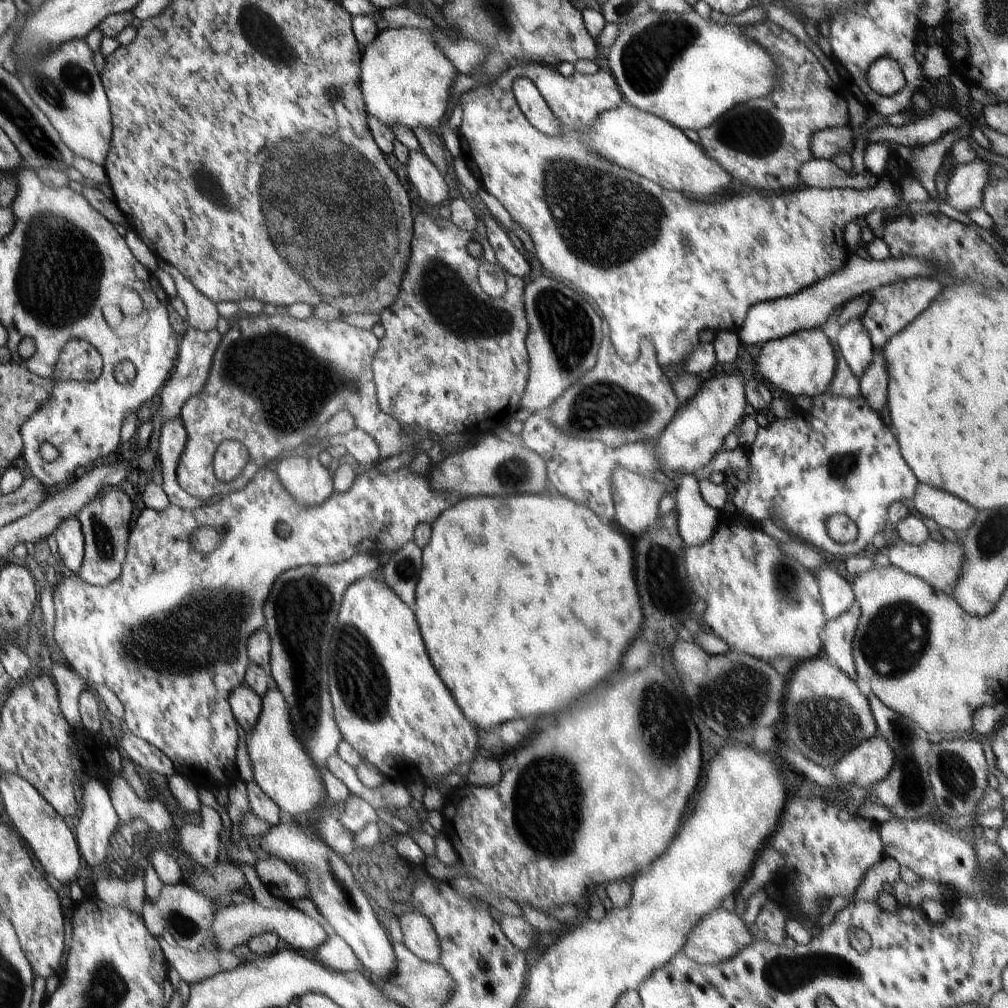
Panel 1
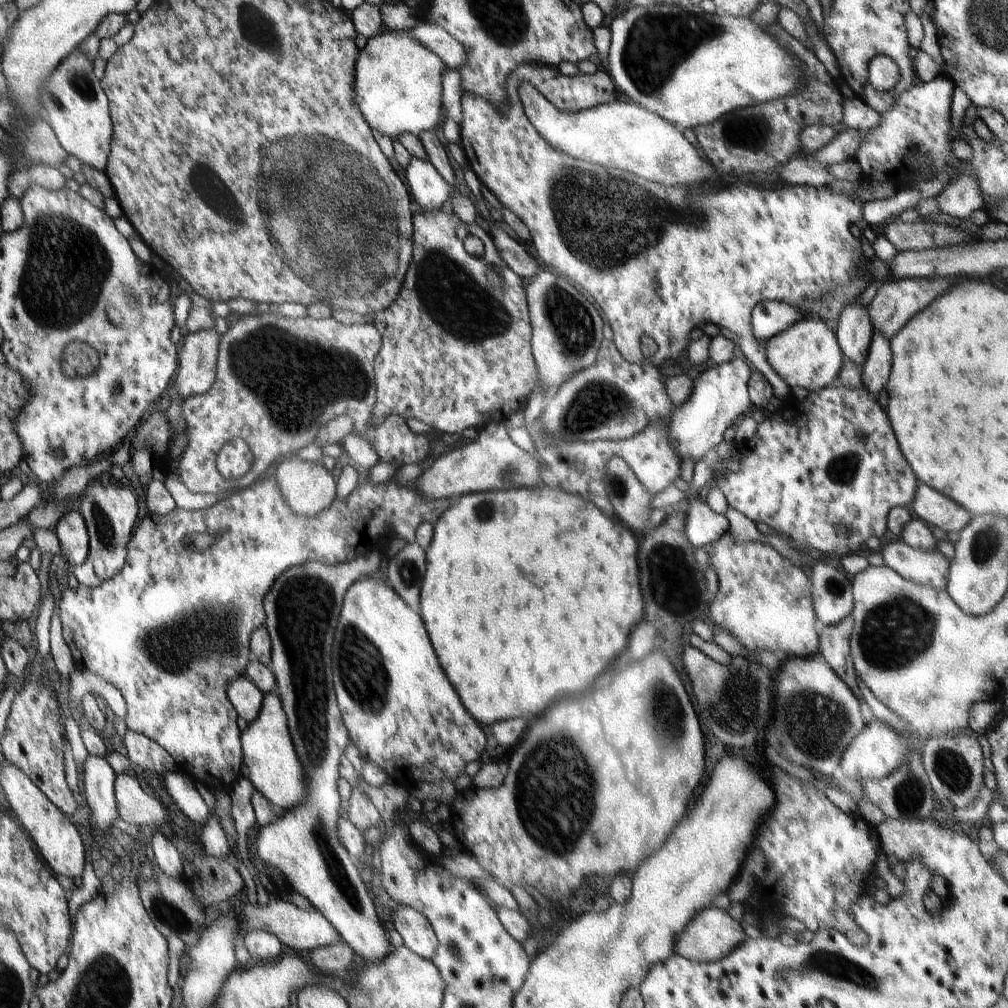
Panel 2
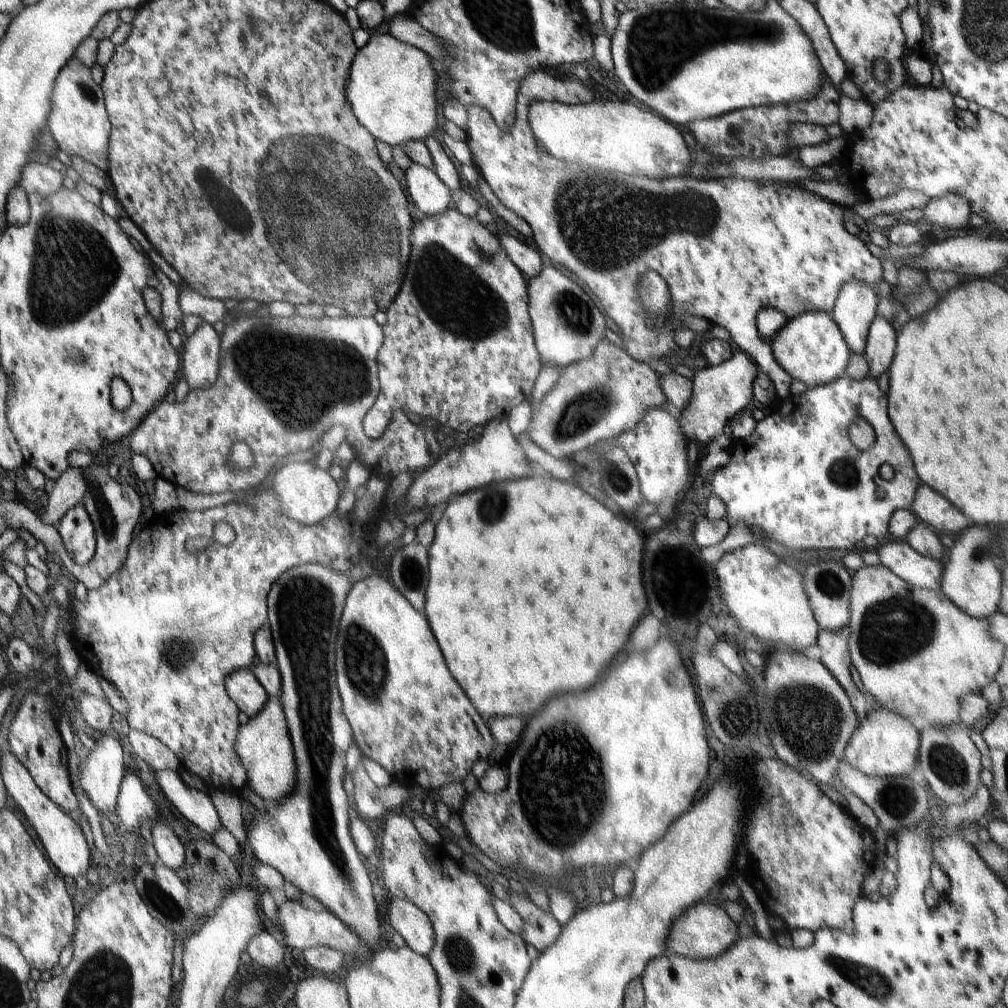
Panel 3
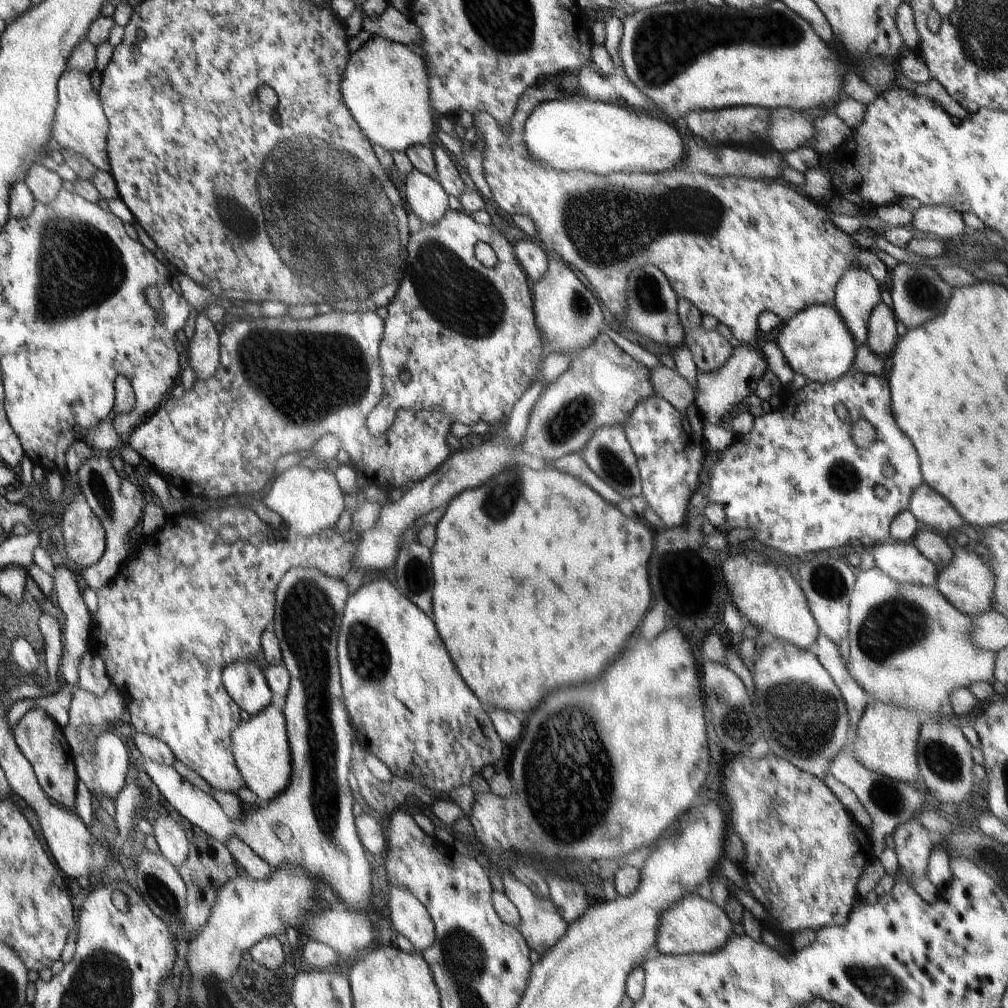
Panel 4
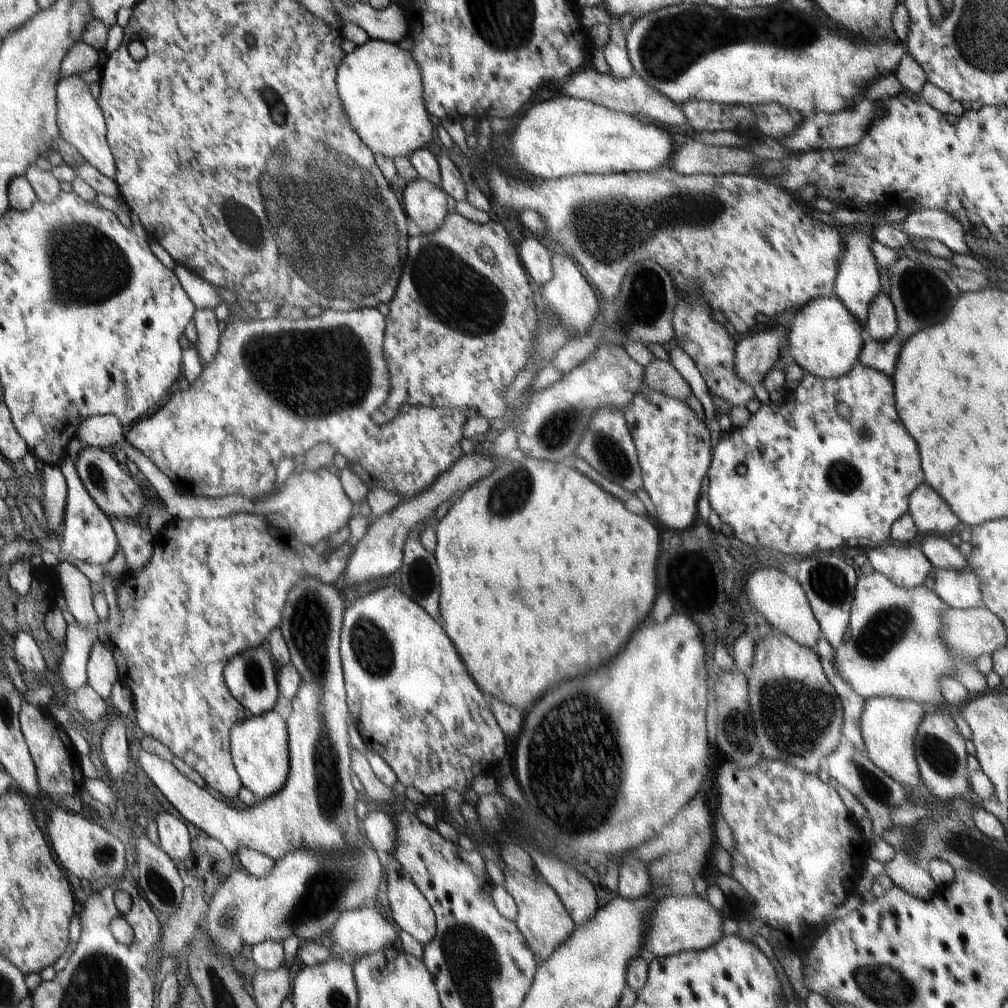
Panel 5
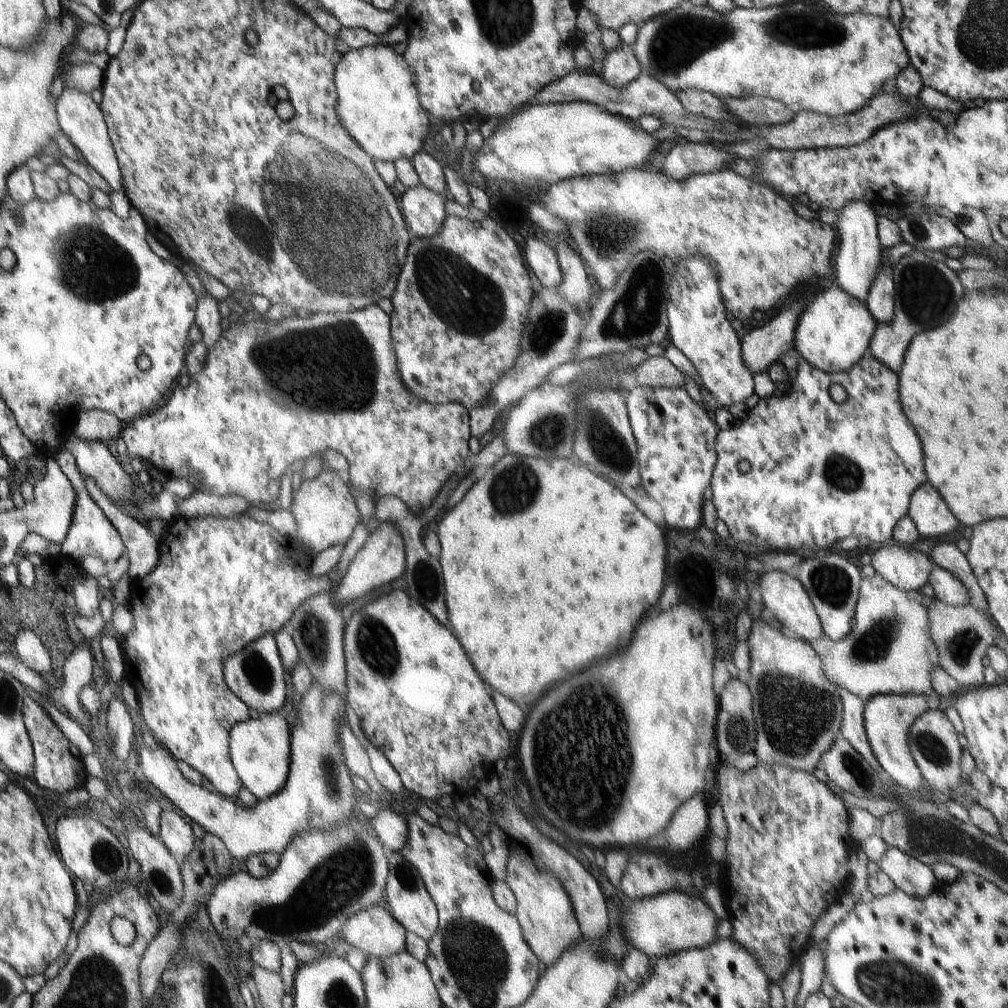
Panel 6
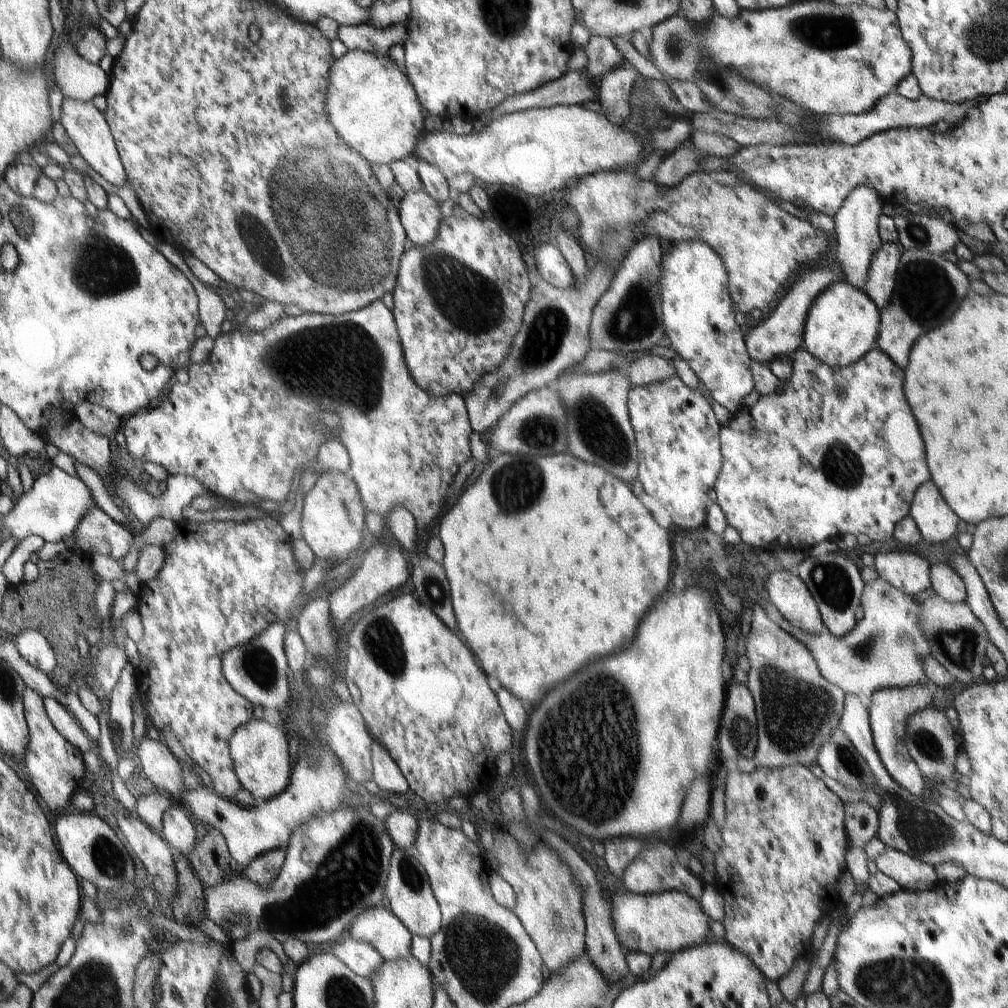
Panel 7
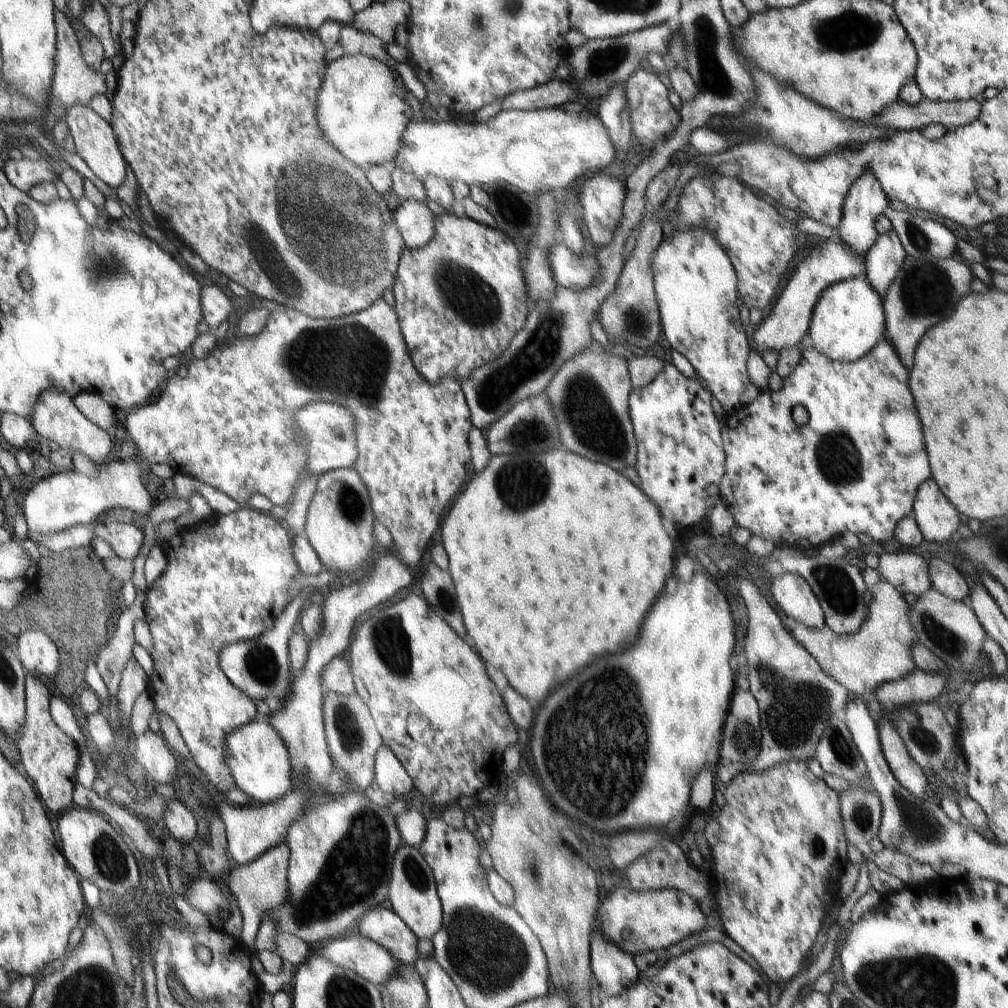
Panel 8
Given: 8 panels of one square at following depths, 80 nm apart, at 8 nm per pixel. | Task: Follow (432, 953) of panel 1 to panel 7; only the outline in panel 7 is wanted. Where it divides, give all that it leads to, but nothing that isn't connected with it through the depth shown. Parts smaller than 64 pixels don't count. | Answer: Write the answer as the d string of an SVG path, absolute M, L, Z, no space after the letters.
M394 848L390 859L389 875L386 883L385 904L413 934L422 938L432 938L441 925L441 910L434 898L428 875L415 857Z

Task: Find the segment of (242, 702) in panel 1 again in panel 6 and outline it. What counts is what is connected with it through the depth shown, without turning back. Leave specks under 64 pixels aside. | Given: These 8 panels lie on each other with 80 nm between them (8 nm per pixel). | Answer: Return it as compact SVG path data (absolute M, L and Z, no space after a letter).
M274 634L260 637L223 662L223 676L232 694L240 698L248 708L257 710L260 714L276 713L286 702L285 668L282 666L273 636Z

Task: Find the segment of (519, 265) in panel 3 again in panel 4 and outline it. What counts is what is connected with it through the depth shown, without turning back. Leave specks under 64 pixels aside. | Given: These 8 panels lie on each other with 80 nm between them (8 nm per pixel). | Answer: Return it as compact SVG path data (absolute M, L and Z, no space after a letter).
M526 240L526 242L517 242L513 248L514 256L527 278L533 283L542 280L544 274L548 272L548 256L539 244Z

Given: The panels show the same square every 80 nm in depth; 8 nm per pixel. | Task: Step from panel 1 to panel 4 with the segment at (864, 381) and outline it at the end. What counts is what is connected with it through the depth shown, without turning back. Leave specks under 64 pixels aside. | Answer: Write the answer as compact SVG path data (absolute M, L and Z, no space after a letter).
M883 301L872 310L867 325L867 342L870 351L876 356L889 357L894 352L899 337L895 318L894 310Z

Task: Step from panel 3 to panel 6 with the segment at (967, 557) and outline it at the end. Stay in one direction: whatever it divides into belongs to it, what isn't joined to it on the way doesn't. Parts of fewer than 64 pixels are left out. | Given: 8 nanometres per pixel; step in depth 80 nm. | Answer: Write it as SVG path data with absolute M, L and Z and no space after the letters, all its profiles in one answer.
M935 565L929 576L929 583L934 588L934 598L944 604L951 607L969 604L969 592L964 583L946 569Z

